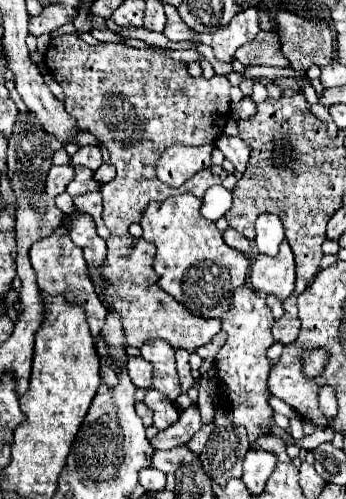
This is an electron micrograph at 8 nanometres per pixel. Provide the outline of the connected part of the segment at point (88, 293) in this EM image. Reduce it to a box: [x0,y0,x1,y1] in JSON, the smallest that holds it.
[29,226,107,336]

